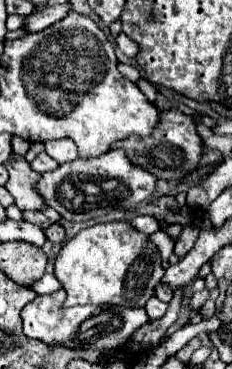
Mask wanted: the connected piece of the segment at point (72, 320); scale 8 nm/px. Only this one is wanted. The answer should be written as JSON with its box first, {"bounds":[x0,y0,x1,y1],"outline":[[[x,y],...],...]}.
{"bounds":[21,290,149,350],"outline":[[[65,290],[53,294],[37,296],[21,310],[23,332],[29,338],[43,340],[49,346],[67,346],[67,348],[93,348],[93,350],[117,350],[137,332],[145,322],[149,322],[145,308],[129,306],[63,306]]]}

